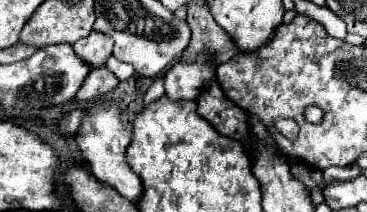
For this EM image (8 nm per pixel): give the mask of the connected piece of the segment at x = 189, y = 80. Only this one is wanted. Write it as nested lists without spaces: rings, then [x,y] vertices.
[[[203,53],[195,63],[179,61],[165,75],[165,93],[171,101],[179,99],[197,99],[201,85],[209,83],[215,77],[213,61]]]

